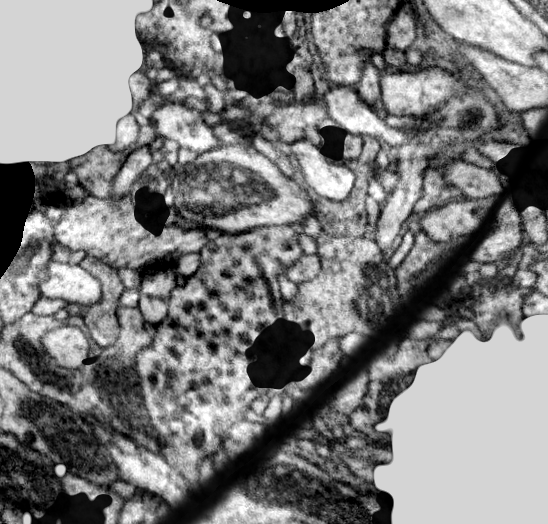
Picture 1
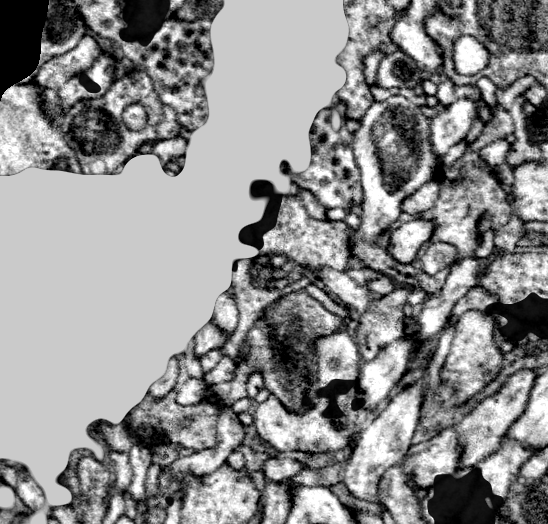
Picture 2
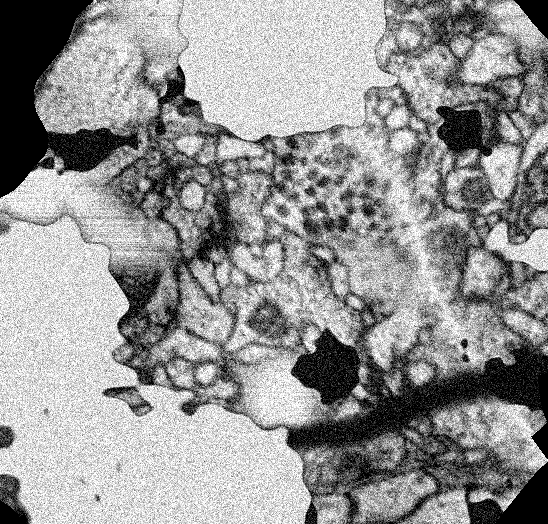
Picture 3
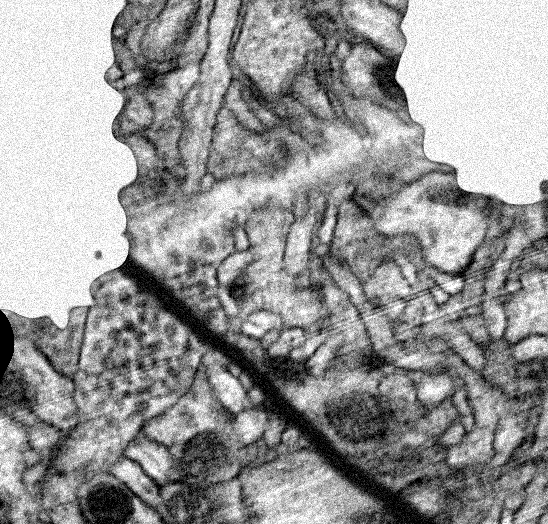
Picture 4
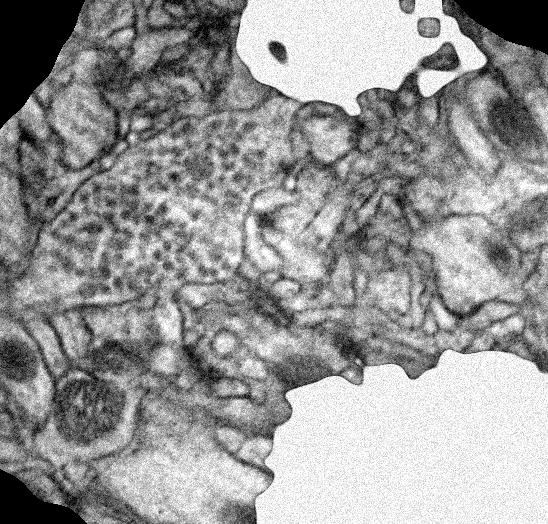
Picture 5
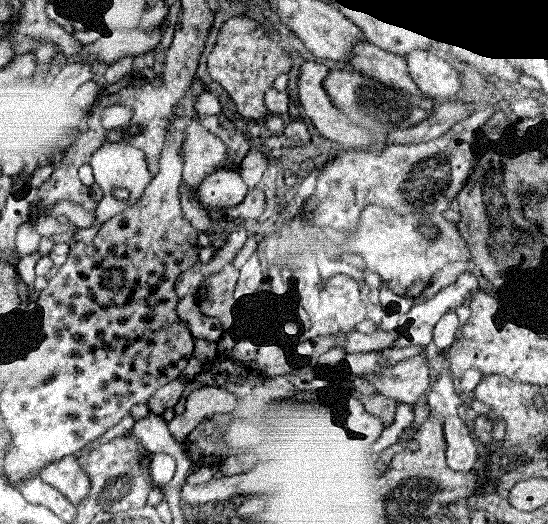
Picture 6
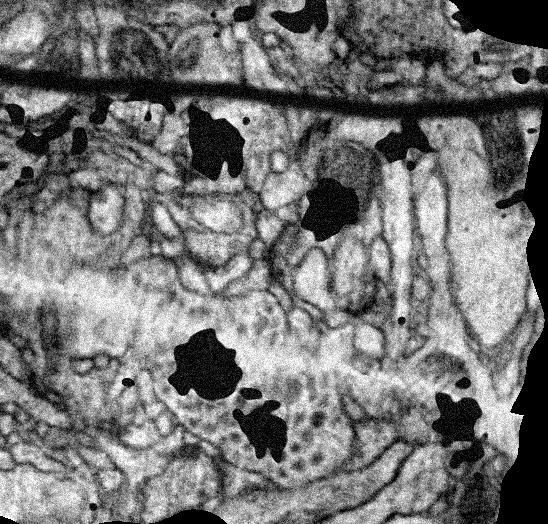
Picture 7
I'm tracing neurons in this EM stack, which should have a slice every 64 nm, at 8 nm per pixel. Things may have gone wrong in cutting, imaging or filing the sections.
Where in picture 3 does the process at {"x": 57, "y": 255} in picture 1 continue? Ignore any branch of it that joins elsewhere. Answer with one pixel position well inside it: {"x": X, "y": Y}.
{"x": 506, "y": 87}

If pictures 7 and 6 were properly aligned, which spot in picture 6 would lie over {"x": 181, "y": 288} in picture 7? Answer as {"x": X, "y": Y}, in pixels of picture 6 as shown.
{"x": 174, "y": 274}

